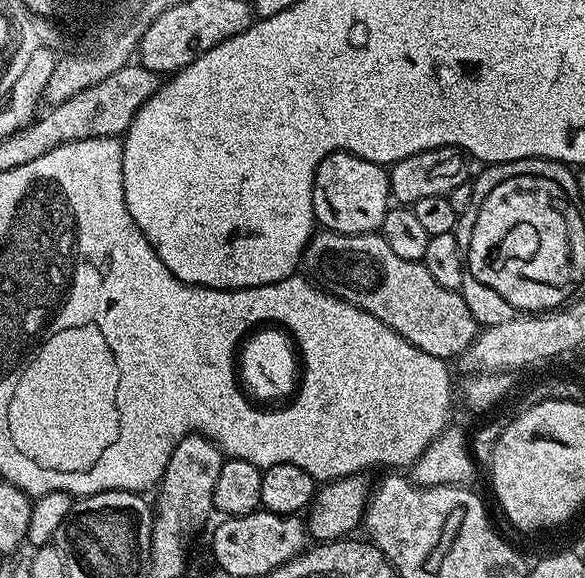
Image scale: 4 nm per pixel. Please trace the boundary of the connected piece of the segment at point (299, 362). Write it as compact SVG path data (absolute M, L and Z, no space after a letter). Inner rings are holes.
M258 318L248 323L238 333L232 356L236 356L236 362L230 372L236 376L242 394L256 410L280 412L286 406L294 406L298 396L303 396L302 388L306 384L304 346L294 327L283 323L282 319Z

